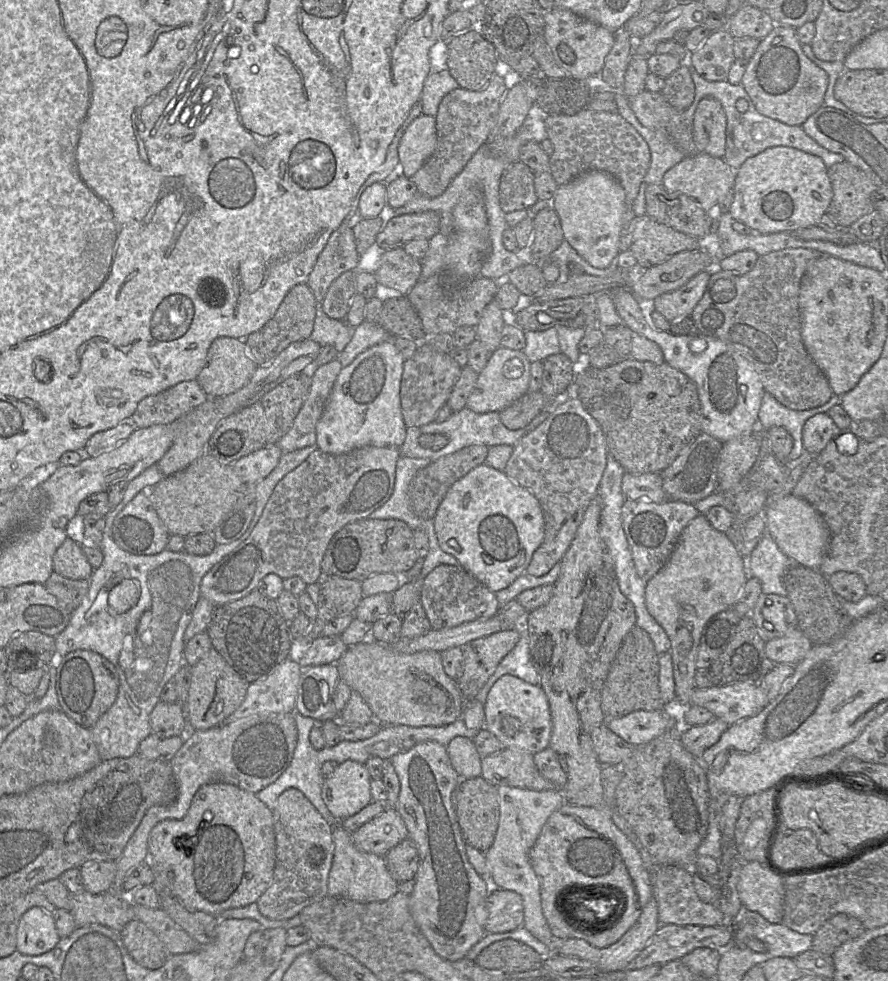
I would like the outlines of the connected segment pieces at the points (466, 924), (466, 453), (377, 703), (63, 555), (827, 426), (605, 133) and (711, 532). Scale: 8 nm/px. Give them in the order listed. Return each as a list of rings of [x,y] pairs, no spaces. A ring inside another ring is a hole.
[[[435,741],[418,743],[406,752],[393,755],[390,761],[400,783],[398,801],[394,809],[402,817],[408,836],[415,842],[419,853],[419,864],[413,878],[414,887],[408,899],[410,914],[437,955],[448,961],[461,960],[486,933],[485,904],[492,889],[489,879],[480,876],[467,859],[466,843],[453,804],[453,792],[461,778],[451,764],[446,747]]]
[[[470,445],[453,454],[431,461],[428,466],[419,470],[408,487],[408,496],[413,512],[422,519],[433,519],[450,487],[472,469],[485,463],[488,449],[489,447],[486,445]]]
[[[368,638],[348,646],[337,666],[340,679],[361,695],[382,725],[444,726],[461,716],[465,700],[457,682],[445,673],[438,651],[403,654]]]
[[[68,538],[53,556],[53,571],[72,580],[89,580],[94,572],[81,546]]]
[[[825,413],[810,417],[803,426],[802,439],[805,451],[811,455],[820,454],[828,442],[840,430],[834,421]]]
[[[584,109],[574,115],[548,115],[544,121],[554,151],[550,155],[550,172],[558,186],[567,184],[589,170],[613,175],[625,191],[626,225],[620,234],[620,252],[630,249],[633,202],[650,164],[648,144],[636,129],[617,112]]]
[[[700,514],[683,529],[665,565],[646,582],[645,602],[647,610],[670,639],[676,695],[674,713],[678,717],[683,708],[690,706],[689,699],[695,688],[696,657],[702,630],[707,621],[714,615],[734,607],[748,576],[748,561],[745,561],[728,535],[714,529],[707,518]]]

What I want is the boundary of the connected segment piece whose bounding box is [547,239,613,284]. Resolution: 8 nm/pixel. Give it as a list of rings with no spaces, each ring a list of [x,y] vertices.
[[[566,239],[548,256],[547,261],[551,261],[559,268],[559,277],[555,282],[556,284],[565,283],[573,275],[569,264],[579,264],[584,273],[591,276],[604,277],[613,272],[613,267],[600,269],[590,265]]]

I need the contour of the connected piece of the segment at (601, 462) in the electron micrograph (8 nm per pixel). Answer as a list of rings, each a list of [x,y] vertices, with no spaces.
[[[564,396],[554,407],[546,410],[549,411],[547,418],[513,446],[504,470],[511,480],[535,496],[543,512],[544,538],[533,553],[525,571],[535,577],[547,574],[557,563],[560,563],[569,549],[587,508],[595,498],[598,498],[598,489],[609,454],[601,426],[586,411],[576,396]]]

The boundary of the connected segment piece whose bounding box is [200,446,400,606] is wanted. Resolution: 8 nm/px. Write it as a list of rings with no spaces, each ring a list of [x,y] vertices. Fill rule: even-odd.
[[[364,446],[350,452],[332,455],[325,452],[322,452],[318,448],[309,455],[309,457],[297,466],[294,470],[286,474],[275,486],[273,492],[267,501],[267,504],[264,507],[263,513],[251,532],[250,536],[241,543],[235,550],[223,557],[216,565],[214,565],[203,577],[200,585],[200,594],[201,597],[209,600],[215,606],[221,606],[232,601],[239,600],[247,596],[254,589],[258,588],[260,581],[268,574],[274,573],[281,577],[282,579],[290,577],[299,577],[307,585],[320,582],[322,579],[321,571],[321,562],[325,553],[325,550],[336,532],[338,532],[345,525],[367,518],[372,512],[382,506],[391,496],[394,485],[395,485],[395,472],[396,472],[396,463],[400,458],[399,448],[396,447],[375,447],[375,446]]]

